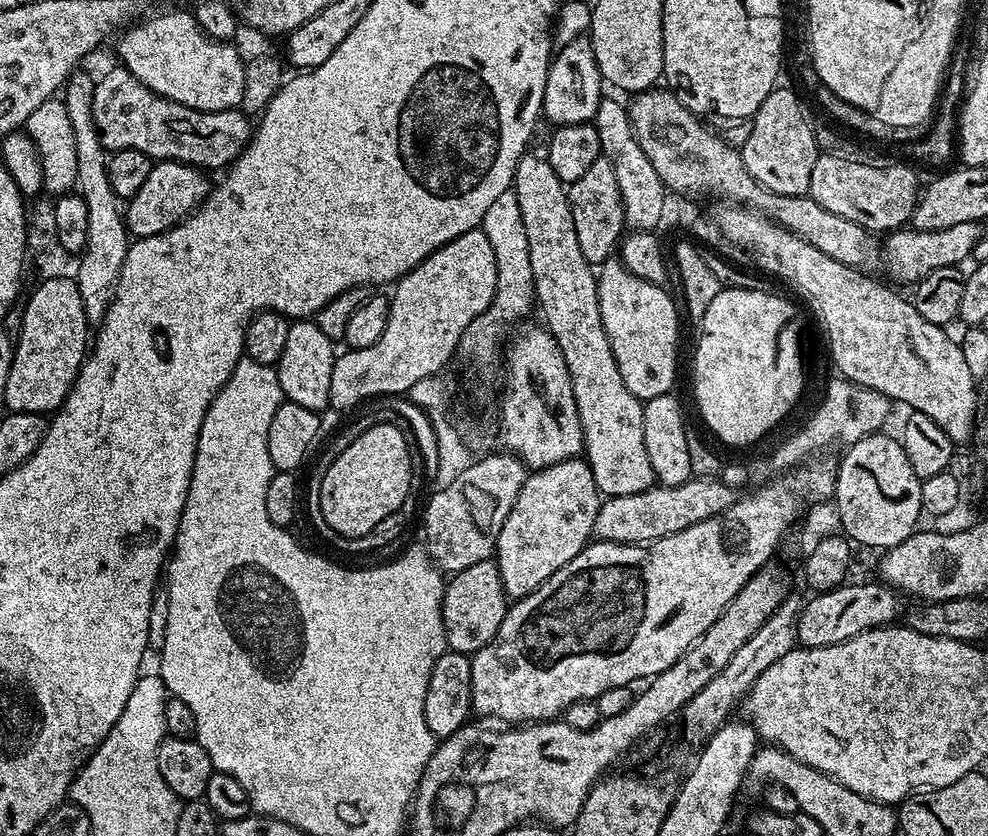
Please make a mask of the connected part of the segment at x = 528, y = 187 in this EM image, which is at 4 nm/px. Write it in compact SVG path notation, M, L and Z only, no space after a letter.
M525 154L516 167L516 178L511 191L518 198L518 210L522 210L522 222L526 226L526 242L530 242L530 270L534 270L536 304L544 311L543 323L558 342L562 358L566 358L566 370L570 374L574 402L578 406L578 418L584 431L584 450L594 482L601 497L611 498L622 494L638 494L656 484L656 475L646 455L646 434L642 434L644 404L622 382L618 374L618 362L614 362L614 350L606 338L602 326L602 314L598 310L597 273L582 258L578 247L578 234L574 234L574 214L570 210L568 188L554 174L550 162L543 156Z

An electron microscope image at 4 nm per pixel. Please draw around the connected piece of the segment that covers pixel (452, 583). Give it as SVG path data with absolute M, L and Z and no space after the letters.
M495 559L477 562L475 566L455 573L447 581L442 606L449 649L465 654L482 650L482 646L489 644L494 634L498 634L498 626L502 626L502 618L508 613L509 607L510 598L504 592Z

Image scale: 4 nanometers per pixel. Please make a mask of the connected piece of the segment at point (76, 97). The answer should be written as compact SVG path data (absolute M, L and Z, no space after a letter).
M77 70L68 75L62 89L62 99L66 114L70 114L70 126L74 126L74 146L78 150L78 195L86 202L90 214L90 234L86 234L86 246L79 253L80 265L74 271L74 279L82 294L82 306L89 321L99 322L104 319L104 312L116 287L116 279L122 270L122 262L128 253L130 233L122 215L122 204L114 194L108 181L109 153L102 146L96 123L92 117L92 99L96 89L96 80L88 72Z

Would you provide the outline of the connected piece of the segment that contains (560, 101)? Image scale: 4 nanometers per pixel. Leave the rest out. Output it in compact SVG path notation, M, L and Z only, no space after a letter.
M587 35L579 36L574 42L570 42L570 46L559 48L552 63L548 65L546 90L544 91L543 119L545 121L548 119L552 126L586 124L595 121L596 111L602 99L600 88L602 89L602 81L598 70L598 62L594 62L594 50L592 49L591 39Z

